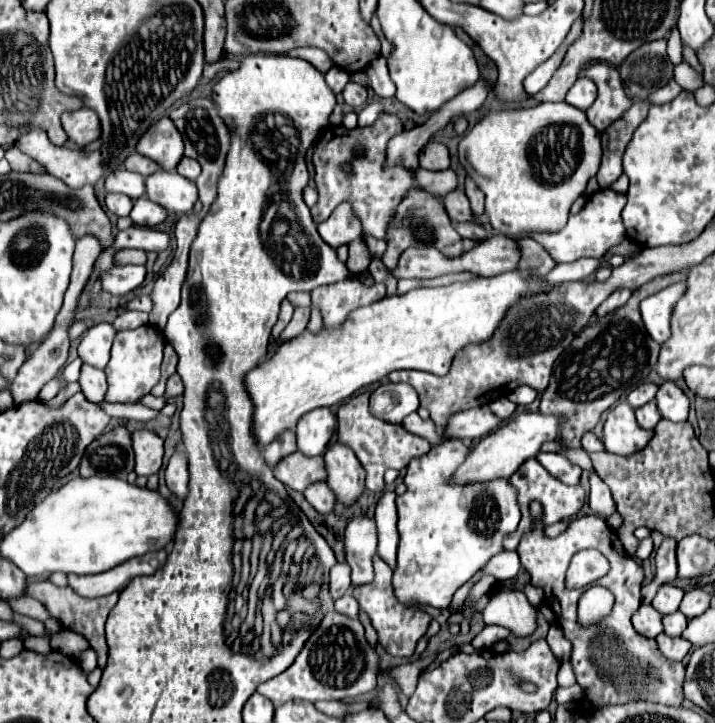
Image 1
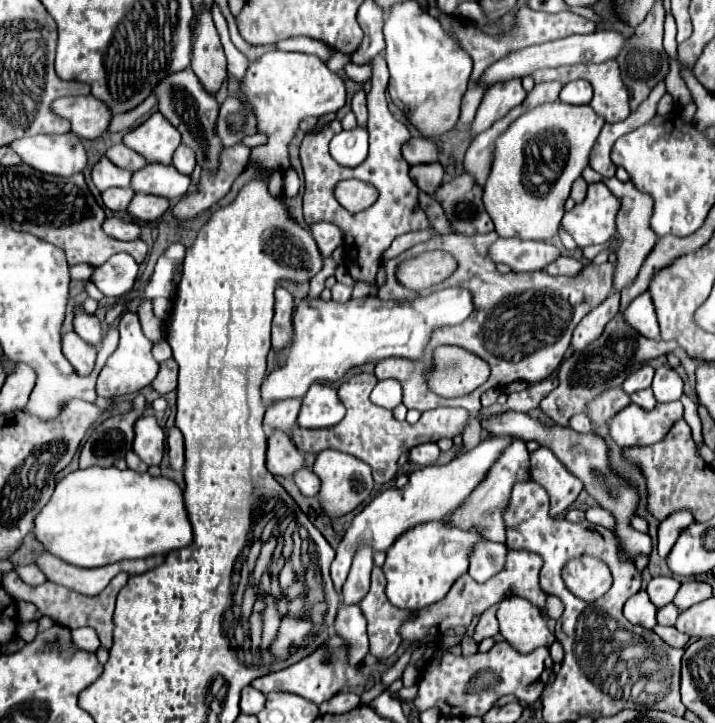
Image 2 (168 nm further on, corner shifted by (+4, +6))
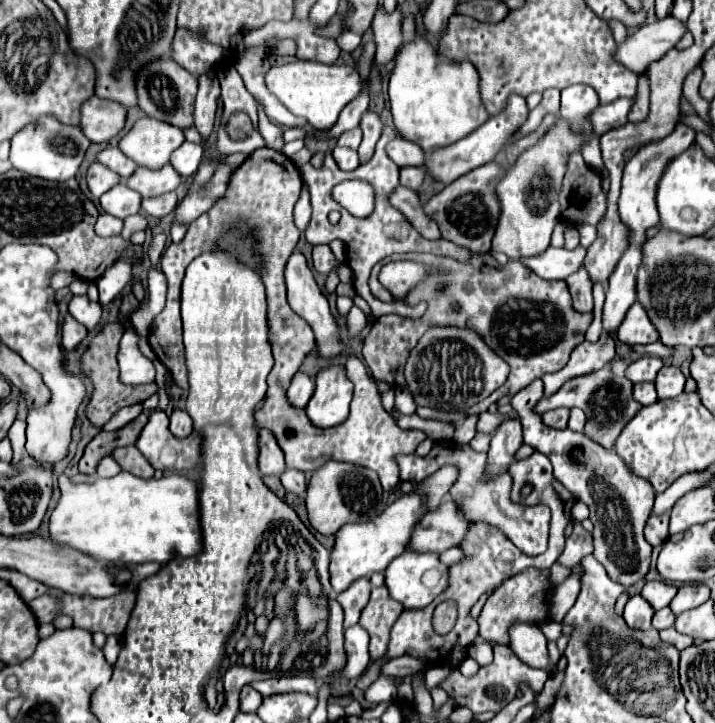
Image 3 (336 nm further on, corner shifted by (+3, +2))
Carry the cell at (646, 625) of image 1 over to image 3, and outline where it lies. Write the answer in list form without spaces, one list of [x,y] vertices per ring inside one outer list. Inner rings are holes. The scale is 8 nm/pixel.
[[[640,595],[630,597],[624,607],[624,621],[630,629],[642,629],[642,631],[650,629],[652,615],[654,615],[654,609]]]

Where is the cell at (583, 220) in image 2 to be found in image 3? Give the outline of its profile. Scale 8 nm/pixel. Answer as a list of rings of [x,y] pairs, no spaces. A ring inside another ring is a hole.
[[[580,225],[578,231],[580,231],[580,245],[582,247],[590,247],[592,241],[596,239],[596,227],[592,227],[592,225]]]

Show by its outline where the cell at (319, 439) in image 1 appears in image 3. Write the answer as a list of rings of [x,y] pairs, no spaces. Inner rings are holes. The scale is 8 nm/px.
[[[332,365],[316,373],[316,391],[306,405],[312,425],[334,427],[348,417],[348,405],[352,401],[352,381],[346,377],[346,367]]]

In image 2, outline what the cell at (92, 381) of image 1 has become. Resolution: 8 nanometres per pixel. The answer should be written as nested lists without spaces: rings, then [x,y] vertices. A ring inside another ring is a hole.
[[[77,333],[63,335],[63,355],[79,375],[91,375],[91,371],[95,369],[97,349],[87,345]]]

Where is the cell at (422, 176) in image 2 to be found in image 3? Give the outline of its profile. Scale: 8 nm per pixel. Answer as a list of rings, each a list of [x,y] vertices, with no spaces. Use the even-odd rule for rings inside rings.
[[[404,167],[400,169],[400,183],[408,189],[418,189],[424,179],[424,169],[422,167]]]

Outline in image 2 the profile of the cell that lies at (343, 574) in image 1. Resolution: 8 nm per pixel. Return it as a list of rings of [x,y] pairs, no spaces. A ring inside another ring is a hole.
[[[513,435],[485,437],[477,447],[457,455],[447,465],[431,465],[431,467],[413,471],[409,475],[409,483],[403,489],[393,487],[393,489],[387,489],[381,495],[377,495],[361,513],[355,515],[351,527],[347,529],[343,541],[337,547],[337,557],[331,563],[331,579],[335,583],[335,589],[341,591],[343,583],[347,579],[349,567],[351,567],[351,559],[359,545],[365,543],[365,545],[371,545],[373,549],[385,551],[409,527],[451,515],[471,495],[471,491],[485,479],[485,475],[489,473],[493,463],[499,459],[499,455],[507,449],[511,439],[513,439]]]

